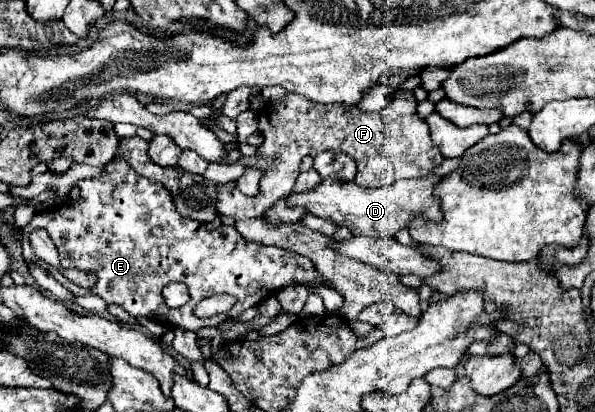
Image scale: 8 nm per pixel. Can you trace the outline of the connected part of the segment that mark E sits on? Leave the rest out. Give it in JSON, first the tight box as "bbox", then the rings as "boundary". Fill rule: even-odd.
{"bbox":[21,158,331,332],"boundary":[[[113,158],[101,176],[78,181],[74,186],[81,190],[83,202],[79,206],[59,206],[37,212],[31,224],[21,230],[21,244],[25,262],[35,262],[51,272],[51,276],[75,296],[99,294],[105,302],[123,306],[131,316],[149,316],[169,324],[167,328],[195,332],[203,326],[219,326],[229,318],[237,318],[243,310],[257,306],[283,286],[331,286],[315,270],[315,264],[301,254],[245,240],[235,226],[221,224],[219,228],[209,230],[203,224],[197,224],[197,220],[185,220],[173,208],[173,198],[163,184],[137,176],[121,158]],[[39,228],[47,230],[51,238],[59,234],[55,242],[59,244],[59,260],[63,268],[75,266],[97,274],[97,284],[93,288],[71,284],[59,270],[33,254],[29,236]],[[61,238],[67,238],[67,242],[61,244]],[[169,282],[183,282],[189,290],[191,300],[181,308],[167,308],[163,300],[161,290]],[[213,294],[233,296],[233,308],[211,318],[193,316],[193,306]]]}

